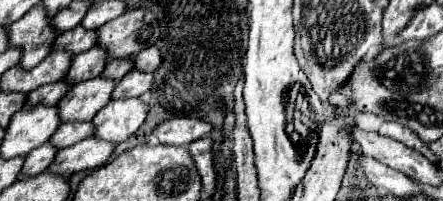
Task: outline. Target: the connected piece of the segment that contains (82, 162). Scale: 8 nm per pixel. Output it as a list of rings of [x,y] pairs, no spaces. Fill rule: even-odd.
[[[88,137],[84,141],[78,141],[76,145],[60,149],[58,159],[50,165],[48,171],[60,173],[60,175],[72,175],[78,171],[96,169],[110,159],[114,149],[116,149],[116,143],[106,143],[102,139]]]

